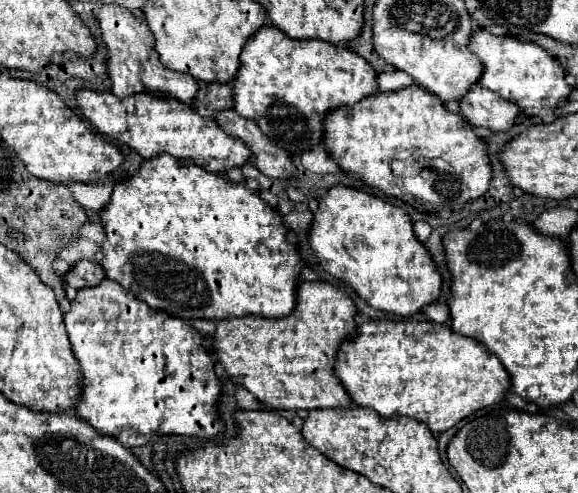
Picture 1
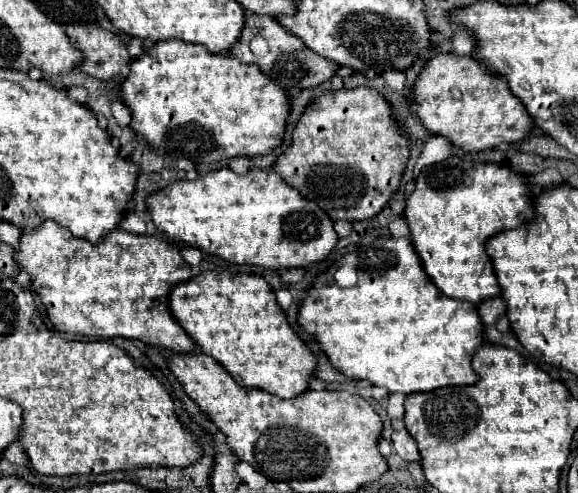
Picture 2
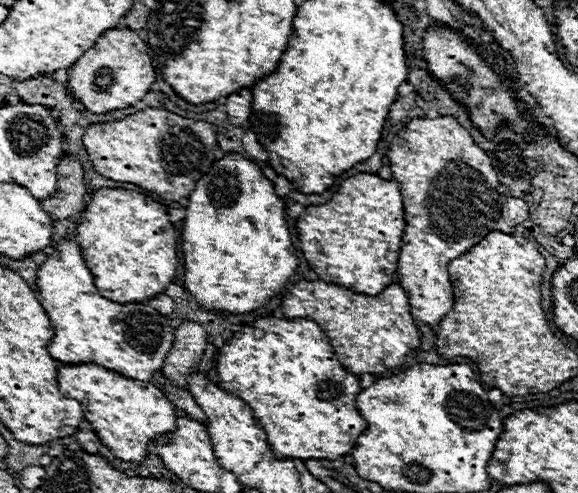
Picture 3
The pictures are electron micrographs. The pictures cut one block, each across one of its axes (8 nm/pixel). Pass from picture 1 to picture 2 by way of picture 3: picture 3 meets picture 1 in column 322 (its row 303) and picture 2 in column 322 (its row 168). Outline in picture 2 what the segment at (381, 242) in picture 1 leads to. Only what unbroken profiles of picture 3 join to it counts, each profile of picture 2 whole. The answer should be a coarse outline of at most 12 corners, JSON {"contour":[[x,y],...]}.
{"contour":[[274,170],[148,198],[154,224],[232,264],[302,268],[332,218]]}

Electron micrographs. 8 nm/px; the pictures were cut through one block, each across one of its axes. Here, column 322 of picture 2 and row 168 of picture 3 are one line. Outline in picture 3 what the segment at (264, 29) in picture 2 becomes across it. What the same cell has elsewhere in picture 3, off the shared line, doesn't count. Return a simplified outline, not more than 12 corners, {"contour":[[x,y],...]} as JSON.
{"contour":[[74,156],[58,160],[58,194],[42,208],[66,220],[84,208],[84,170]]}

